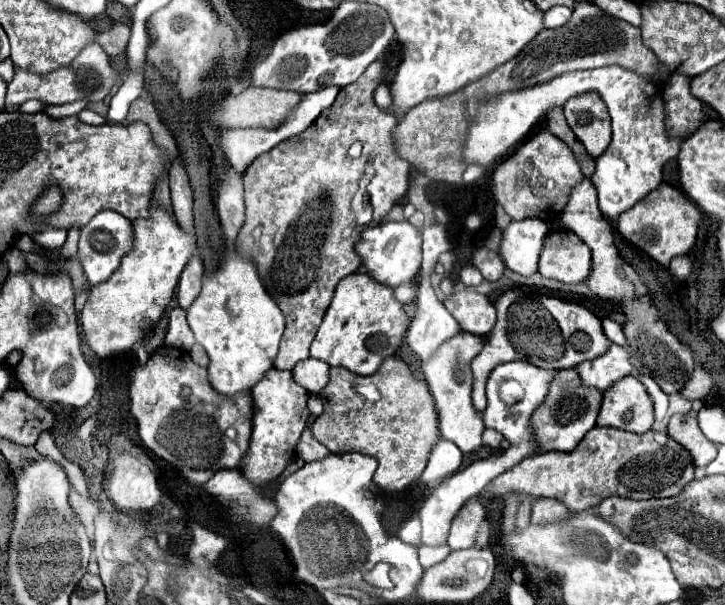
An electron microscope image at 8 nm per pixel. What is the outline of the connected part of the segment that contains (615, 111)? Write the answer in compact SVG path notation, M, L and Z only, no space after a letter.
M594 68L582 72L568 72L552 78L546 84L536 84L532 88L506 92L484 102L472 100L470 106L470 130L464 142L464 160L468 164L492 166L504 158L514 146L518 146L530 128L554 106L562 106L570 96L584 92L598 92L606 102L612 118L612 142L602 156L596 158L596 170L590 176L598 192L600 212L616 222L618 216L630 210L638 200L652 192L662 182L662 166L676 158L680 140L670 140L664 130L664 102L662 88L648 82L640 74L620 68Z

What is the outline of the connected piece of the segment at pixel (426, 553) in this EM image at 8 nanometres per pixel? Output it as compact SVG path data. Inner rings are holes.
M446 544L440 546L440 548L422 546L422 548L420 548L420 564L422 564L422 568L430 568L430 566L442 562L448 554L450 554L450 548L448 548Z

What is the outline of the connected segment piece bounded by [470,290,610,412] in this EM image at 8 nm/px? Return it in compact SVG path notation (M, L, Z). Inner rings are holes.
M508 290L496 302L496 310L498 322L492 328L488 342L470 362L474 374L472 400L474 408L480 412L486 408L484 384L490 368L510 360L524 360L546 370L566 370L606 354L606 348L610 346L610 340L602 332L600 320L588 308L574 302L564 302L548 296L524 296L520 290Z

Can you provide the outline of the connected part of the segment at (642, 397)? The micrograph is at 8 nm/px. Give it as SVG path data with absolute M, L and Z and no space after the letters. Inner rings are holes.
M626 376L604 392L596 426L644 434L652 428L652 400L638 378Z

